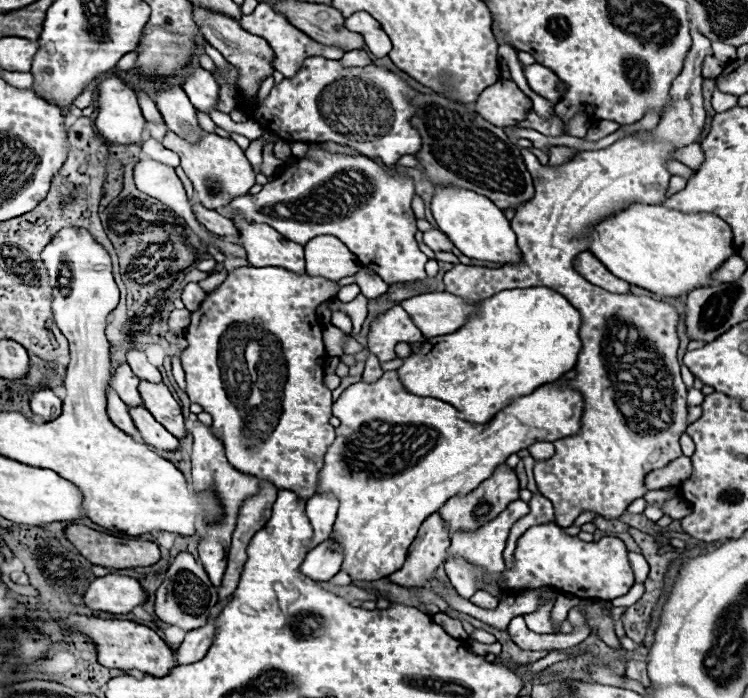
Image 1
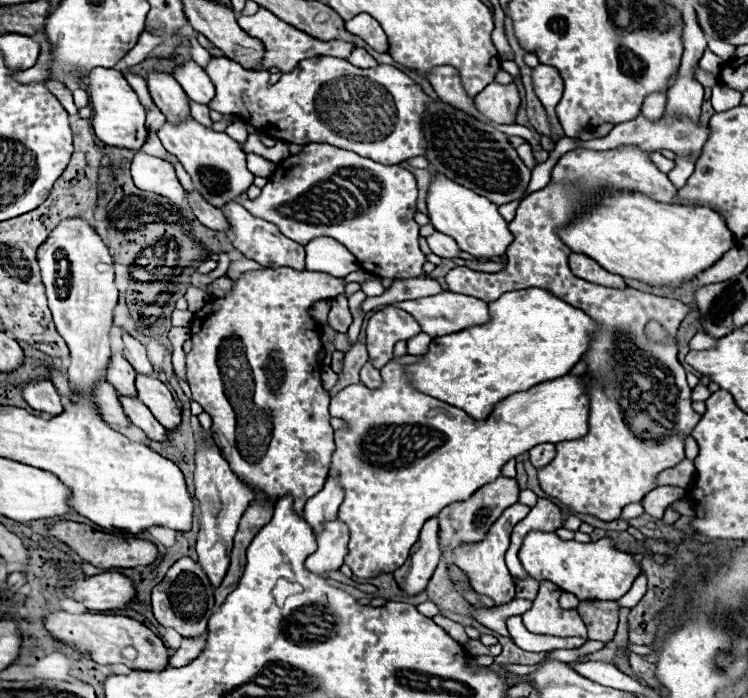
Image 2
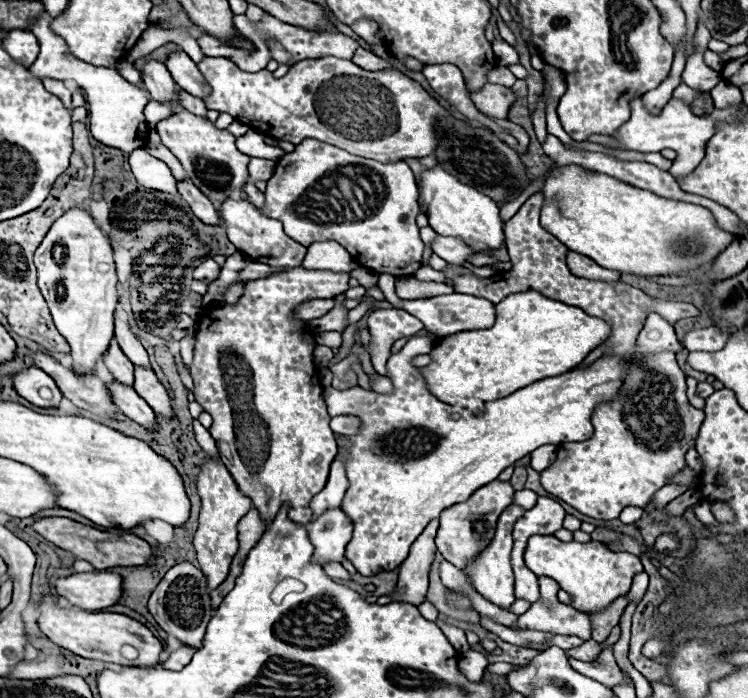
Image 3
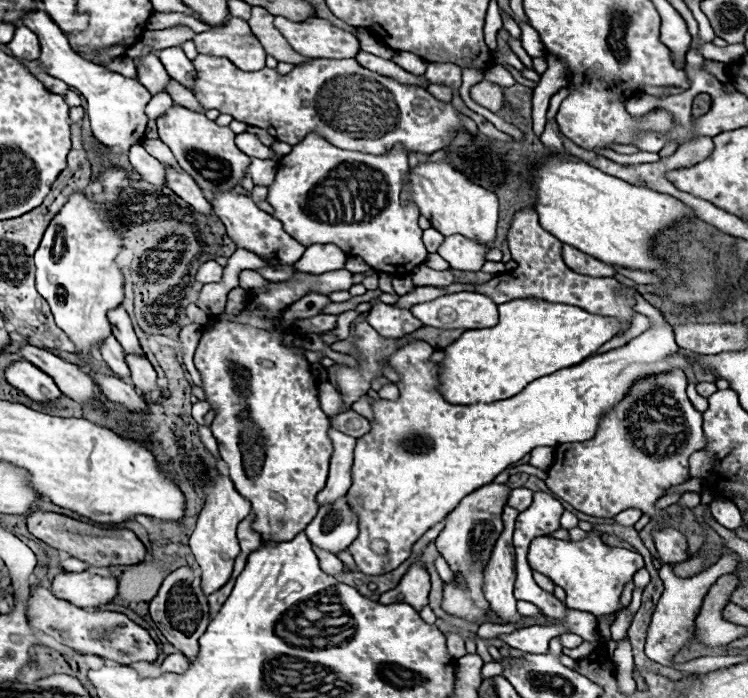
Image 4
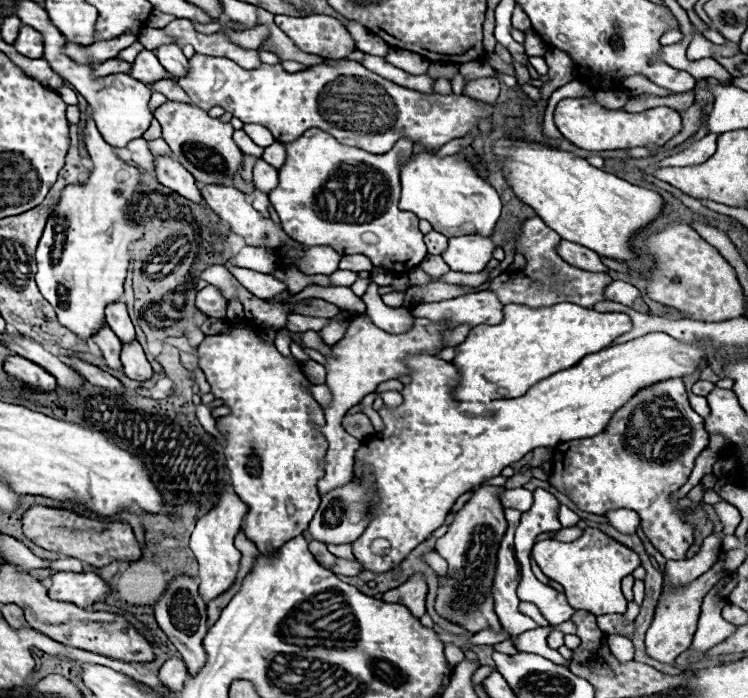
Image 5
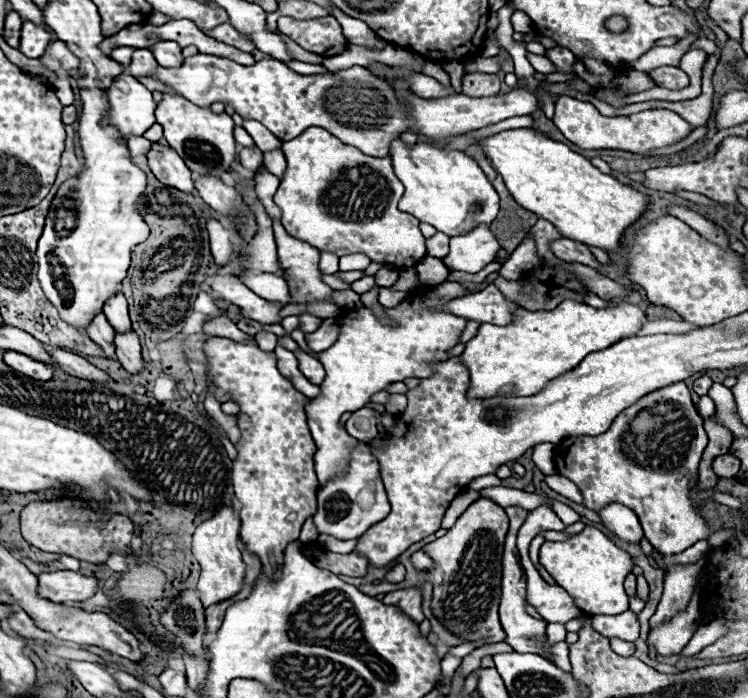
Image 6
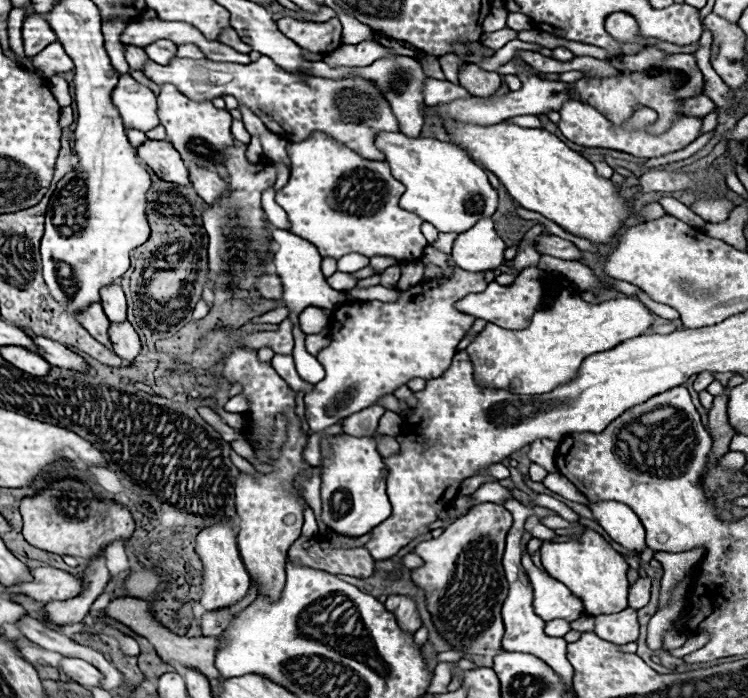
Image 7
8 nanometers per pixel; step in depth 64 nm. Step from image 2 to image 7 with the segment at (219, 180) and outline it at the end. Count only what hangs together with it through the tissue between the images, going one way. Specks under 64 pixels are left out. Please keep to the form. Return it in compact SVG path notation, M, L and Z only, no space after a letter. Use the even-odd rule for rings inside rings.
M162 84L158 94L160 124L166 128L166 140L180 152L184 162L194 162L208 168L210 164L222 164L224 158L214 158L222 148L232 146L234 138L230 132L232 116L226 110L218 110L212 102L194 102L186 98L176 86Z

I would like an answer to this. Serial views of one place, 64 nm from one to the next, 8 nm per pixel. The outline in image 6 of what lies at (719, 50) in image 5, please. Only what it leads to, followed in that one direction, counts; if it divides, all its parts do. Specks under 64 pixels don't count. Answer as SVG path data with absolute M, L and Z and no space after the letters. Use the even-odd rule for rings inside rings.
M690 50L680 58L680 68L690 76L690 88L686 90L670 90L670 94L648 94L644 100L690 100L700 96L702 92L702 64L706 62L708 54L704 50Z

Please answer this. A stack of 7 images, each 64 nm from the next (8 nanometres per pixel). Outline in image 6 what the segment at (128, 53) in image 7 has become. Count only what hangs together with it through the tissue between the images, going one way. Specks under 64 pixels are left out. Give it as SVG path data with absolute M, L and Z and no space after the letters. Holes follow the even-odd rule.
M144 48L144 50L134 50L132 52L132 60L130 60L128 70L130 70L132 76L150 76L156 70L156 66L158 64L156 64L152 52Z

